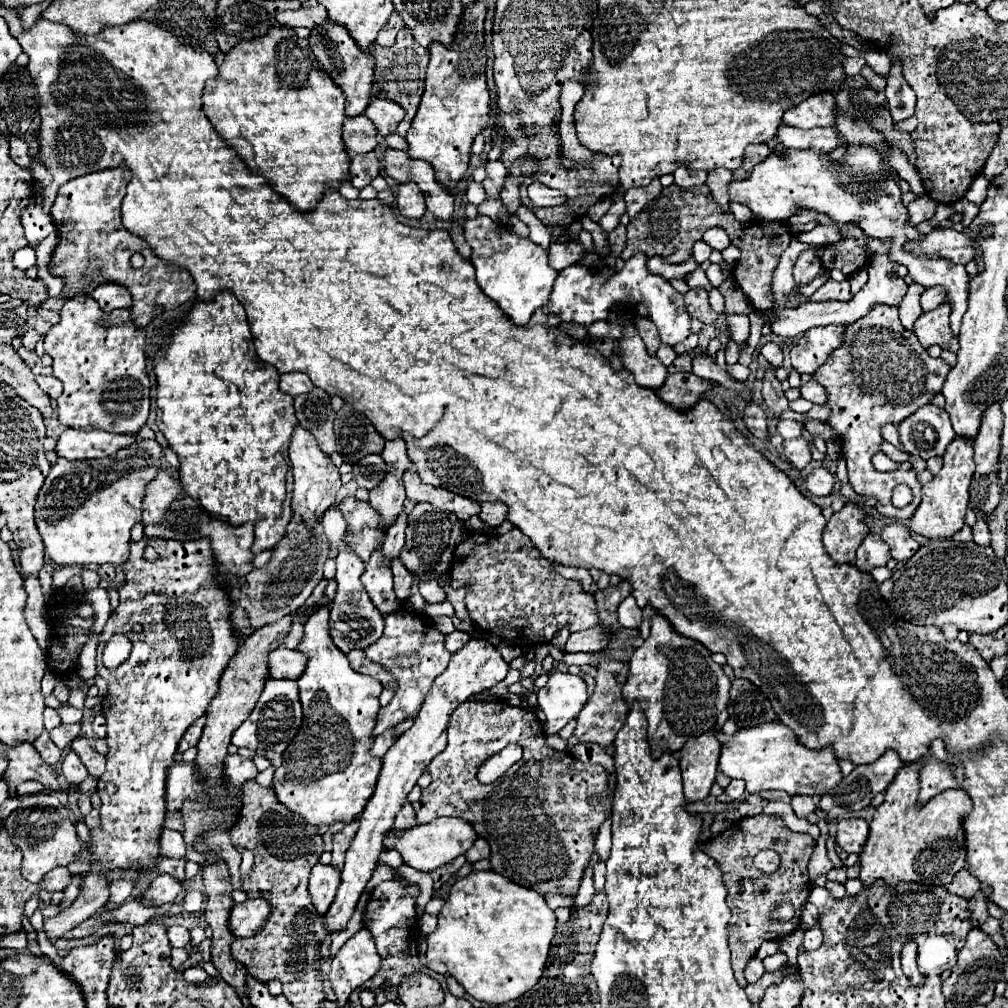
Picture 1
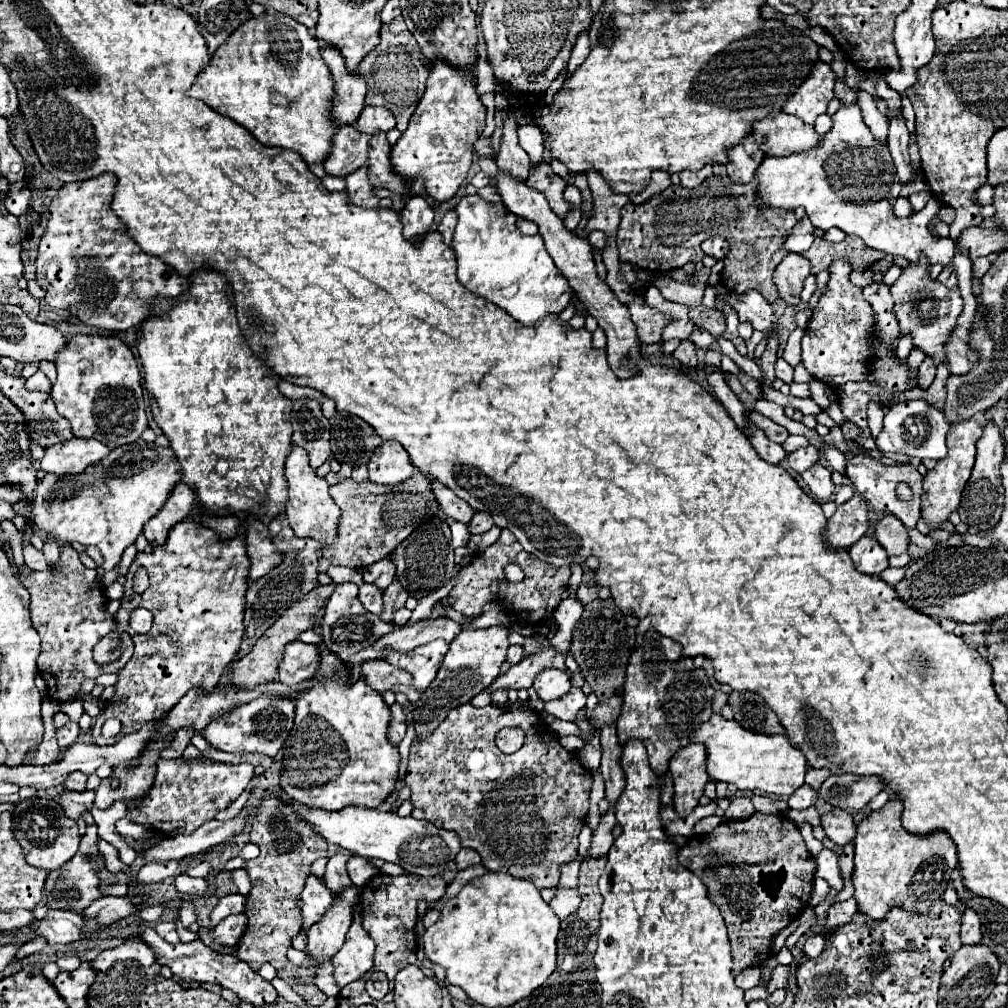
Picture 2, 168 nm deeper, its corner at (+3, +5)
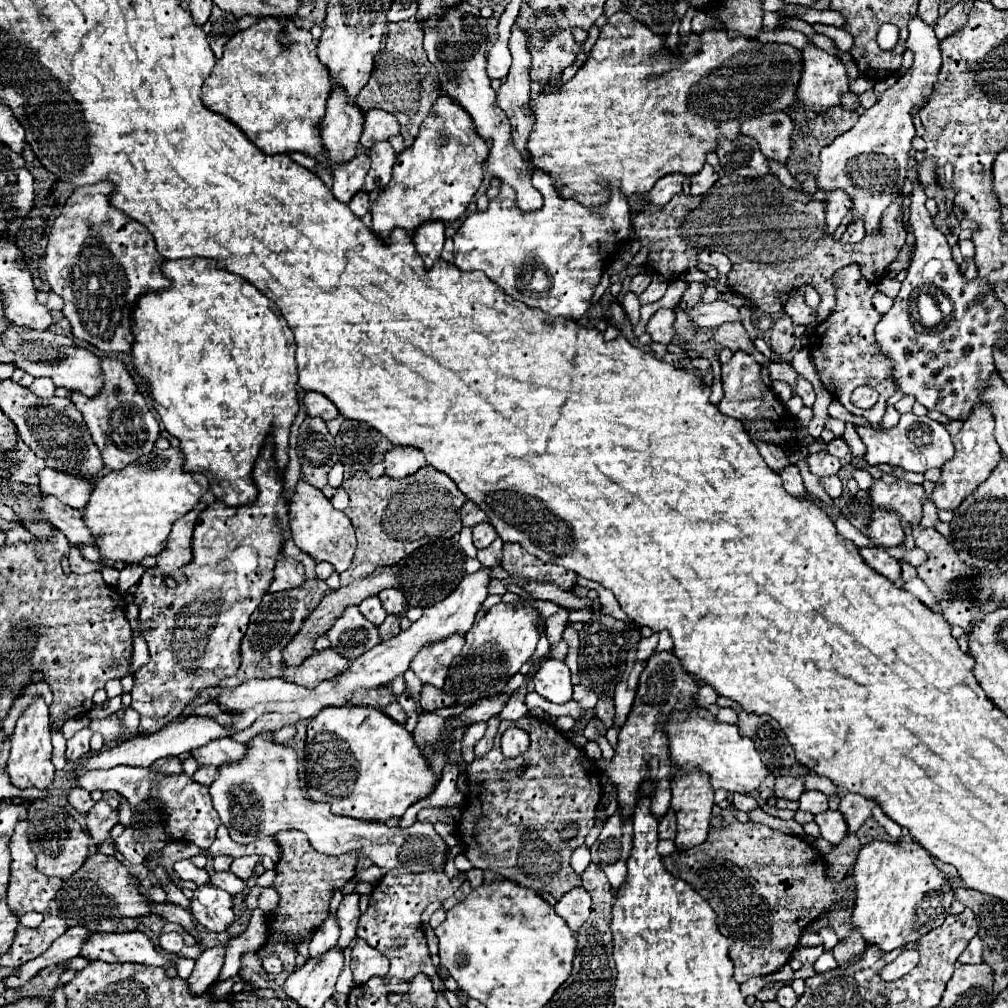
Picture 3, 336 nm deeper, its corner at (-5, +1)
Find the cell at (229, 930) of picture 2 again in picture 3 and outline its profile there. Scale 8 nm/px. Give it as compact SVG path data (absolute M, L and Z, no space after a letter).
M214 945L214 947L208 947L200 953L200 957L196 959L196 967L194 967L194 971L188 979L188 985L190 985L192 993L200 995L214 981L218 981L220 969L224 965L224 953L226 953L224 945Z

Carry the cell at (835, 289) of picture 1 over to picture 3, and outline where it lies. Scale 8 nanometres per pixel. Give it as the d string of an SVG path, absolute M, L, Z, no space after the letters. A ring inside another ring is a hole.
M858 263L842 267L832 279L834 279L834 289L836 289L836 307L828 315L828 319L822 321L816 327L816 331L810 335L810 355L812 355L812 361L816 363L816 369L820 373L824 387L850 413L862 415L874 427L880 427L880 421L886 413L886 401L890 395L896 393L898 385L892 375L892 361L880 351L880 345L874 337L874 327L882 317L870 303L872 295L876 293L876 287L864 279ZM858 385L870 385L880 393L878 403L870 411L858 409L850 401L850 395Z

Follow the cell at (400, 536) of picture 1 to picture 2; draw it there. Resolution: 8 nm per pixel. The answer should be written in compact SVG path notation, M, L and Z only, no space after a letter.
M386 557L386 559L382 559L382 561L378 561L378 563L370 565L370 567L366 567L362 571L362 575L364 575L366 583L374 583L378 589L384 591L394 581L394 565Z

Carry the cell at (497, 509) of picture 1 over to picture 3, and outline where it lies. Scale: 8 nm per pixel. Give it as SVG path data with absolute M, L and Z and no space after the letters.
M482 523L482 525L476 525L476 527L472 529L472 533L474 533L474 545L476 545L478 549L488 547L488 545L490 545L490 543L498 537L496 529L492 527L492 523Z

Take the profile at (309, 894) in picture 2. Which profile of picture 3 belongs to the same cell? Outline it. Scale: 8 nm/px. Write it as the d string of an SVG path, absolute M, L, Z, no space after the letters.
M328 911L328 917L322 921L320 927L316 927L312 941L310 941L310 957L318 957L328 951L328 947L334 947L338 943L340 927L334 913Z

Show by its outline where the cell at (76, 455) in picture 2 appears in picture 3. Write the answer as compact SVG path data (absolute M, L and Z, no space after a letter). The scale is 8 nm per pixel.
M42 469L40 471L40 491L58 497L62 503L74 507L74 509L82 509L94 487L98 483L98 477L84 477L82 473L68 473L68 471L56 471L56 469Z

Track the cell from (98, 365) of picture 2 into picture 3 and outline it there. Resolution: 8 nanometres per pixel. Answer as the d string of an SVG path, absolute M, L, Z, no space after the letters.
M102 357L100 367L104 379L102 391L94 397L86 397L78 391L72 391L70 401L82 413L84 423L92 435L92 441L102 453L104 467L110 471L118 471L152 451L154 441L160 435L160 427L154 411L148 407L144 395L138 391L138 385L134 377L128 373L126 365L116 357Z

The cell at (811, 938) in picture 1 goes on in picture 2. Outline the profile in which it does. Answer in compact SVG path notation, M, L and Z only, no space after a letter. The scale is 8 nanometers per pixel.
M816 935L816 937L810 937L810 939L806 939L806 945L804 945L804 953L806 953L806 957L810 959L810 957L818 957L820 955L820 951L824 949L824 937L822 935Z

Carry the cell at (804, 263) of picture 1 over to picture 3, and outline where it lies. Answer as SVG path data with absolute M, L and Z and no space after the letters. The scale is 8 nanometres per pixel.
M798 289L790 293L790 297L784 305L784 311L786 311L786 315L792 317L792 321L796 325L808 325L816 317L816 311L808 309L808 305L804 303L804 293Z

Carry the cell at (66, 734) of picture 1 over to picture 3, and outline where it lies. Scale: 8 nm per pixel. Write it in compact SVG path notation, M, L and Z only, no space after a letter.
M80 729L74 737L70 737L66 743L66 759L76 761L84 757L90 751L90 735L92 735L90 729Z

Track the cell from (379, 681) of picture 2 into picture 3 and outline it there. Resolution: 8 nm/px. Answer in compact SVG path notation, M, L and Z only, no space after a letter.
M422 685L420 703L422 703L424 711L434 711L438 707L450 707L450 705L454 705L454 697L446 695L442 689L436 689L434 685Z

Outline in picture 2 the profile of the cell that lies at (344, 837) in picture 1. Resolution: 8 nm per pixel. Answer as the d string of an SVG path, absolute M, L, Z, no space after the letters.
M334 855L328 859L324 883L326 883L326 887L330 887L332 897L338 895L338 891L342 891L342 887L350 887L350 883L352 883L348 873L346 873L348 859L350 859L348 855Z

